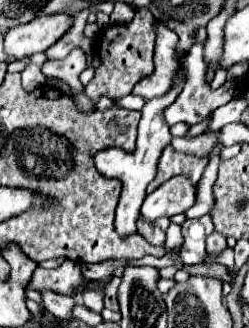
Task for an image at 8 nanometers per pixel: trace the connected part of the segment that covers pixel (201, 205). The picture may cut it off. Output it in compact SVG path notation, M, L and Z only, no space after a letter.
M216 145L208 154L208 166L198 182L198 196L196 196L196 204L188 210L190 218L200 218L204 212L212 210L214 206L214 196L212 196L212 186L216 182L216 174L218 174L218 164L220 164L220 152L223 146Z

